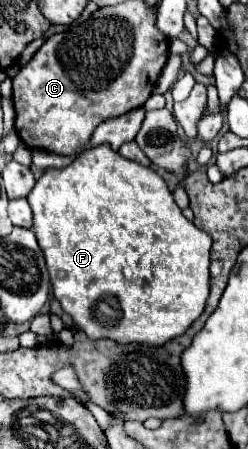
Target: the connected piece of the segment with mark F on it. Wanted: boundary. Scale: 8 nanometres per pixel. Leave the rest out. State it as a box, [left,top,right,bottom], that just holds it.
[27,144,211,346]

